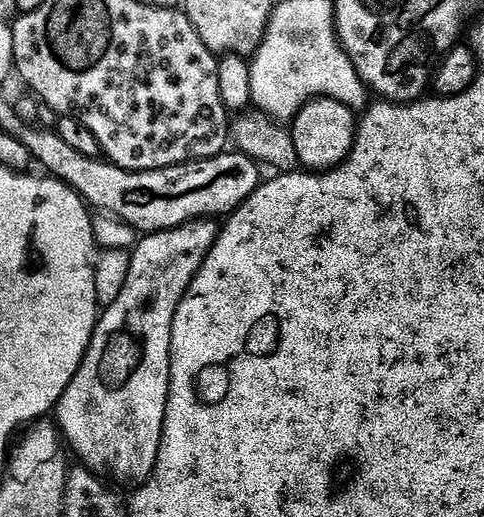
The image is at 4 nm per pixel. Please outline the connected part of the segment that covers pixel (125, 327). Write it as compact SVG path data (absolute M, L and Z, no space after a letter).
M200 220L198 222L186 222L184 226L178 226L172 230L158 230L156 234L148 234L140 237L139 247L131 254L131 267L129 276L125 280L125 288L121 288L121 296L113 305L106 307L102 311L101 317L95 323L95 334L91 337L91 346L87 350L87 355L83 357L83 363L79 365L74 380L67 391L63 393L63 398L57 407L57 425L66 441L84 458L86 465L96 472L108 470L115 478L120 478L123 482L135 482L142 484L150 482L158 465L159 449L163 447L163 430L166 428L167 401L171 398L171 337L173 336L173 320L177 316L177 308L185 296L185 292L191 287L191 281L197 277L199 270L205 264L209 252L213 248L216 238L219 237L221 226L215 220Z

